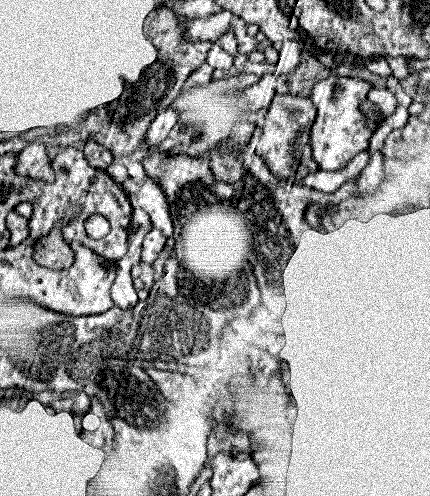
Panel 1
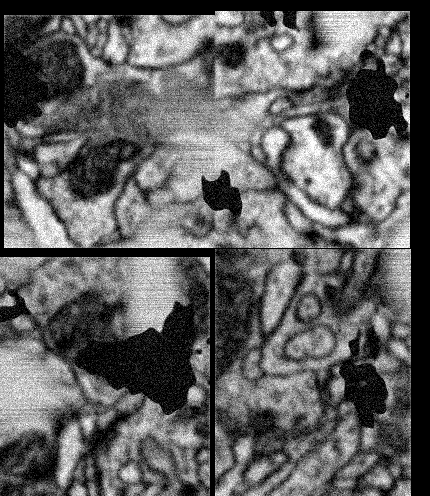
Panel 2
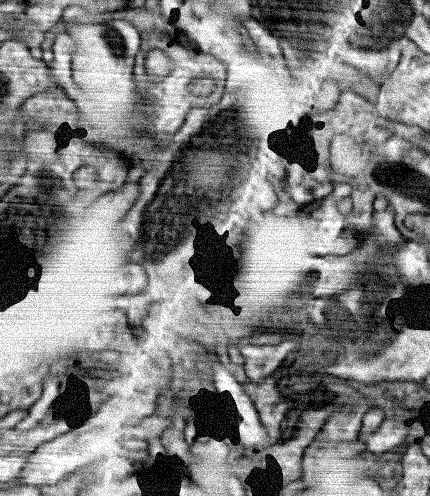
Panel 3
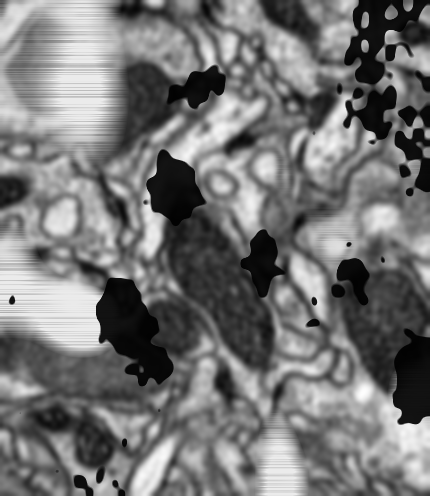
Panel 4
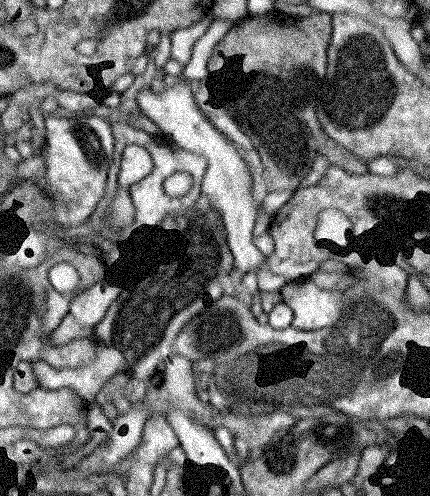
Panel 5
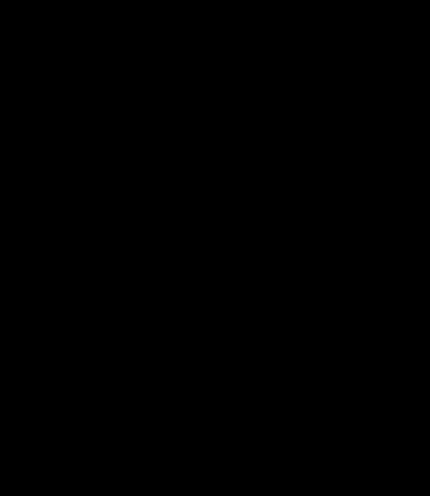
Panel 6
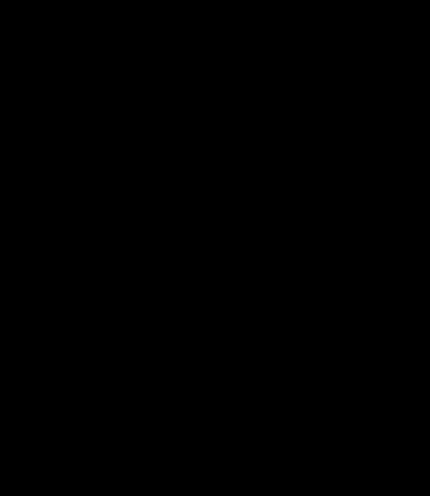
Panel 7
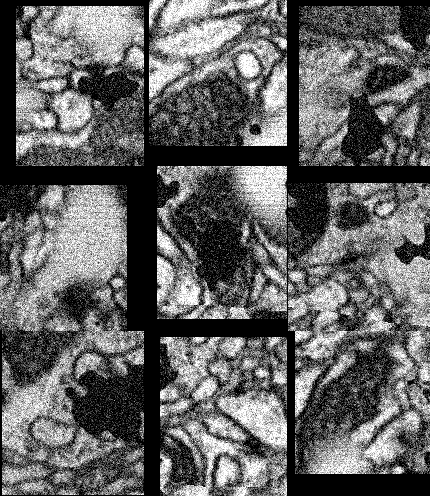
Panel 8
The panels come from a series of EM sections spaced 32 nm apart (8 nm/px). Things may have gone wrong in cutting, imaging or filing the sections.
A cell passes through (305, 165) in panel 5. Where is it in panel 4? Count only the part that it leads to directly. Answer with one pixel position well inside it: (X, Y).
(138, 63)

